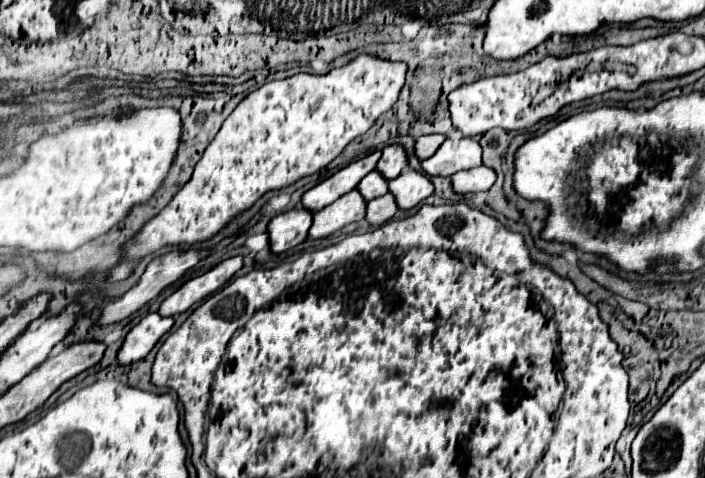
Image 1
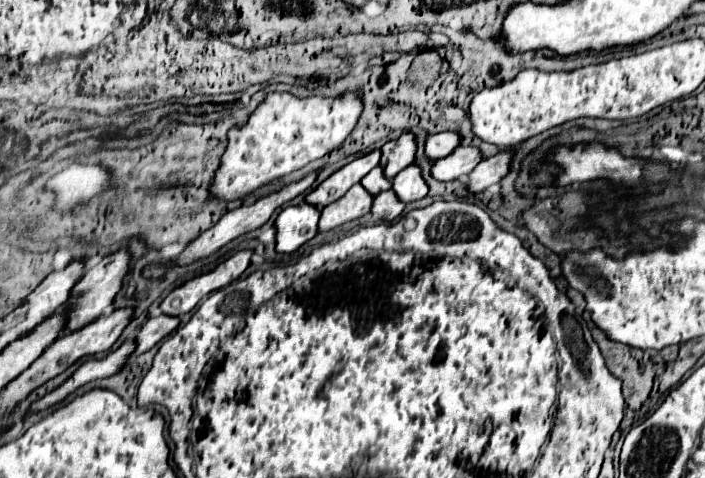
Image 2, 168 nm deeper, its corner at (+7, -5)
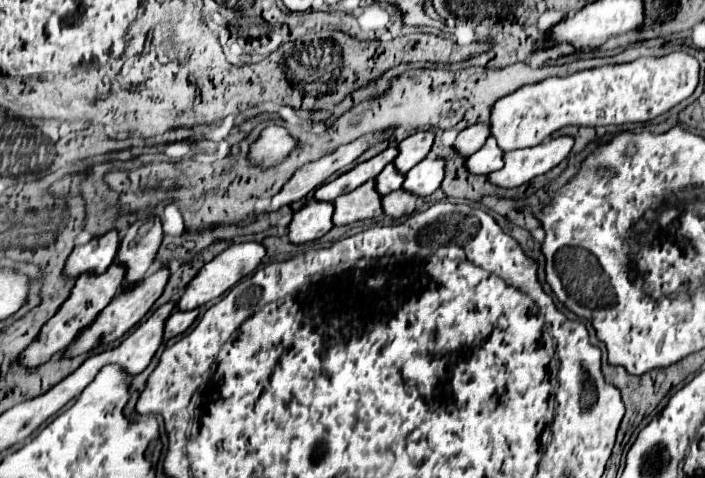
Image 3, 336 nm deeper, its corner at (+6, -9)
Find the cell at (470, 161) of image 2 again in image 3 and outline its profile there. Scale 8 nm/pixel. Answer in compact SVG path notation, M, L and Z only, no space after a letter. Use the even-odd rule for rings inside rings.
M493 137L487 139L487 143L467 159L467 169L475 175L487 175L503 167L503 151L499 149L497 141Z

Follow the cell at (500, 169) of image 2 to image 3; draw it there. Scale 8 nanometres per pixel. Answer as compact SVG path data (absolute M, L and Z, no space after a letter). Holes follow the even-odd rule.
M561 135L529 149L511 151L505 155L505 167L501 171L491 173L489 181L499 187L519 187L535 179L537 175L547 173L563 159L567 159L571 147L573 147L573 137Z

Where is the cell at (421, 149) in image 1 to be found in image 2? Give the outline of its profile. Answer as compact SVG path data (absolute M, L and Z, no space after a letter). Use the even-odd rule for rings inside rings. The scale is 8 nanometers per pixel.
M454 131L428 135L428 139L424 143L424 153L428 159L434 161L434 159L440 159L442 155L448 155L458 143L460 143L460 139L458 139L458 135L454 135Z

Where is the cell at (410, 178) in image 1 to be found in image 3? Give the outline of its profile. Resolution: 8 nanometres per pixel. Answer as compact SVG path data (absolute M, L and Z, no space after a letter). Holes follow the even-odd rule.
M423 159L407 173L403 189L411 191L419 197L425 197L425 195L431 195L435 189L439 189L443 177L445 177L443 159Z

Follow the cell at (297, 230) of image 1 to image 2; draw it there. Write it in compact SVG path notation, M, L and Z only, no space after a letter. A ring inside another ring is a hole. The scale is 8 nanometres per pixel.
M304 203L298 207L286 207L276 217L276 251L294 253L300 245L316 235L320 209Z

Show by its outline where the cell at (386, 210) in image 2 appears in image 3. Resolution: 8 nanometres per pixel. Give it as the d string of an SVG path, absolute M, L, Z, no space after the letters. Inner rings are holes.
M399 189L399 191L391 191L383 197L383 211L387 217L399 219L403 215L411 215L417 207L415 203L417 203L417 195L409 193L405 189Z

